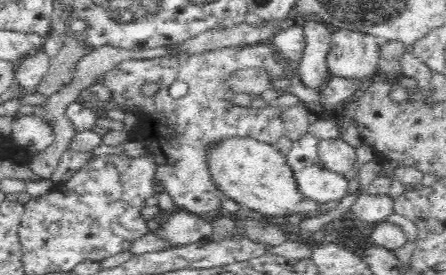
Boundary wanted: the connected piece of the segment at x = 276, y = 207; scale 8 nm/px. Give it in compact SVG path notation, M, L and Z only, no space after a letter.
M249 136L222 137L207 146L204 161L213 186L247 211L260 216L286 217L293 213L311 214L319 210L321 204L306 199L296 191L293 171L286 163L285 156L274 145Z

